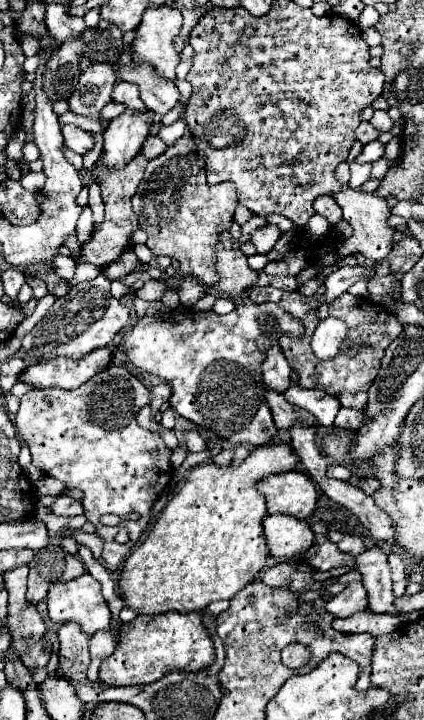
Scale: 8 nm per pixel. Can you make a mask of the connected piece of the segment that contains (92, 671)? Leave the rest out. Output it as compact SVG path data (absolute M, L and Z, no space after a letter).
M112 624L110 630L100 630L92 636L92 640L90 640L92 664L88 668L88 680L90 682L102 684L100 678L98 678L98 668L100 668L100 662L114 652L114 648L116 648L116 644L114 644L114 624Z

